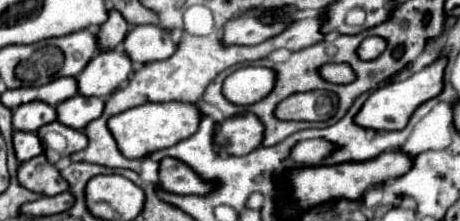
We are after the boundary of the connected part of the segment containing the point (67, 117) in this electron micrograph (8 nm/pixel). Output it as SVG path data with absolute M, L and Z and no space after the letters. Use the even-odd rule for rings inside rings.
M75 95L63 103L59 103L55 107L57 111L57 121L73 127L73 129L83 129L87 123L91 123L93 119L97 119L103 111L103 99L97 97L83 97L83 95Z

